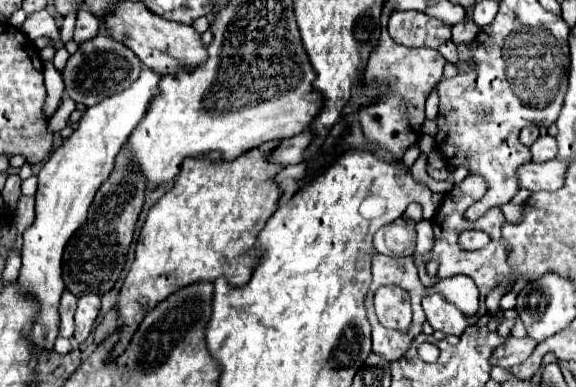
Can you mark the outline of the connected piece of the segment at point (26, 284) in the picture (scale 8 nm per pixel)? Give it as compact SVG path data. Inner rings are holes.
M143 67L141 77L129 89L89 107L79 121L79 129L69 139L65 139L57 151L53 151L49 161L39 171L39 189L35 195L35 221L31 229L23 233L23 265L19 273L19 285L23 285L23 289L39 297L39 317L35 319L31 333L27 333L27 341L31 341L31 349L35 355L51 353L53 343L59 335L59 299L65 291L61 277L63 249L75 233L75 229L79 229L79 225L83 225L83 221L87 219L89 205L99 185L109 177L119 149L125 145L129 135L135 131L137 123L147 113L151 99L159 93L159 79L161 77L157 73Z

